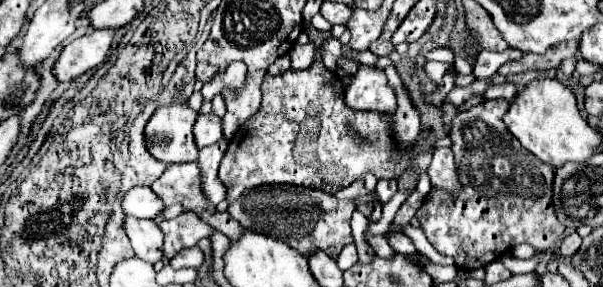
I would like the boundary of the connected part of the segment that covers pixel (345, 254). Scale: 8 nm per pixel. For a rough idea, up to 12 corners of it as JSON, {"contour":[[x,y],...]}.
{"contour":[[355,244],[339,254],[339,268],[347,270],[357,262]]}

